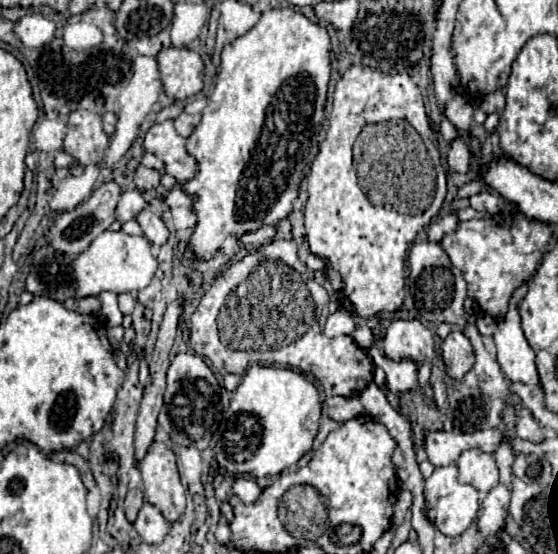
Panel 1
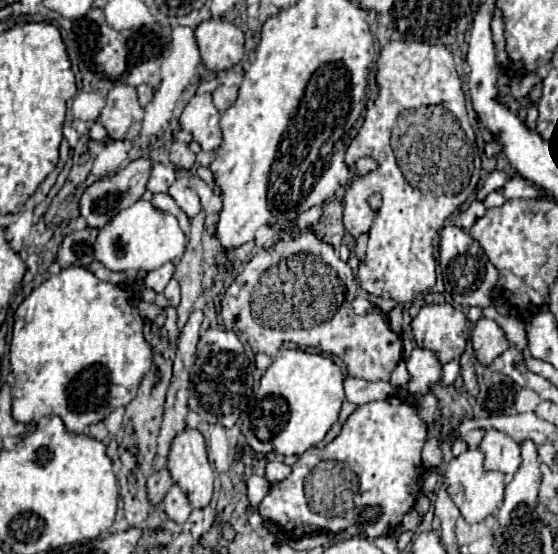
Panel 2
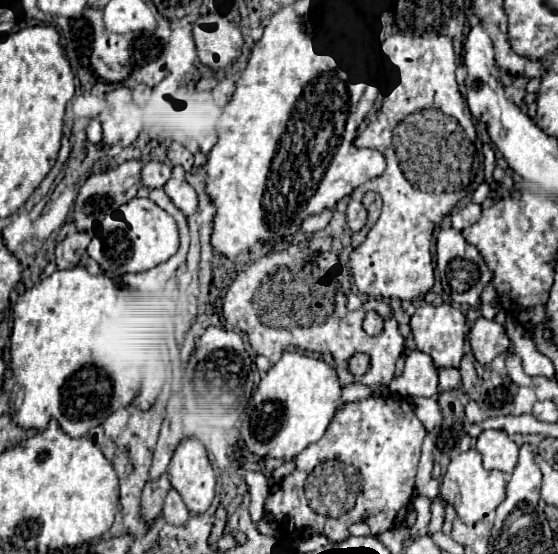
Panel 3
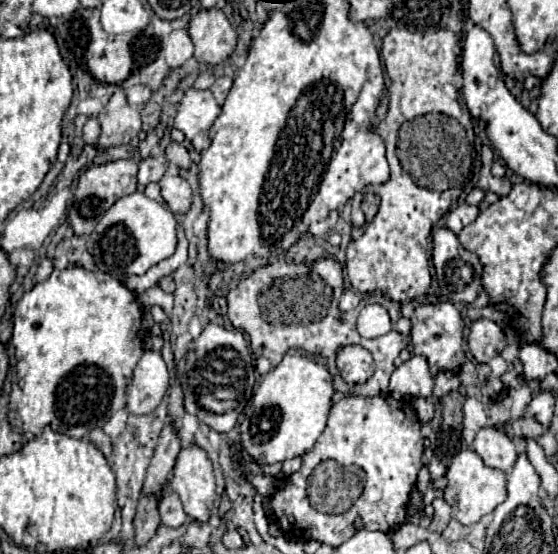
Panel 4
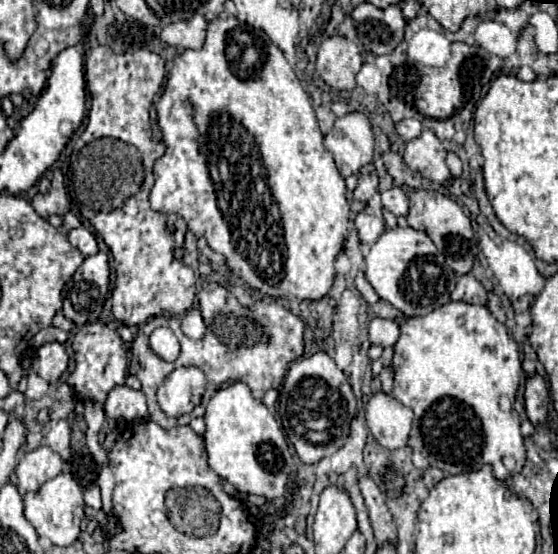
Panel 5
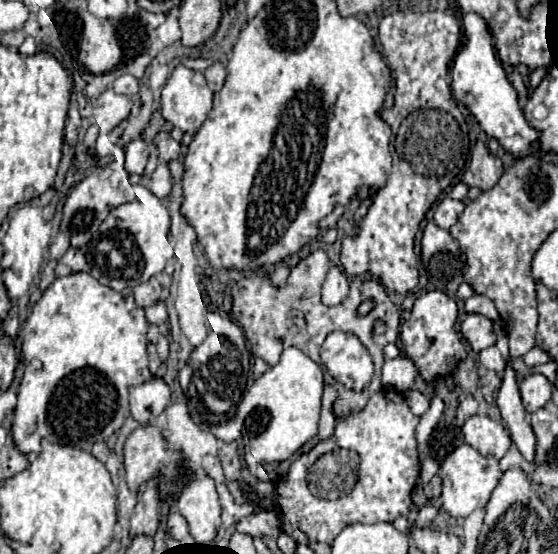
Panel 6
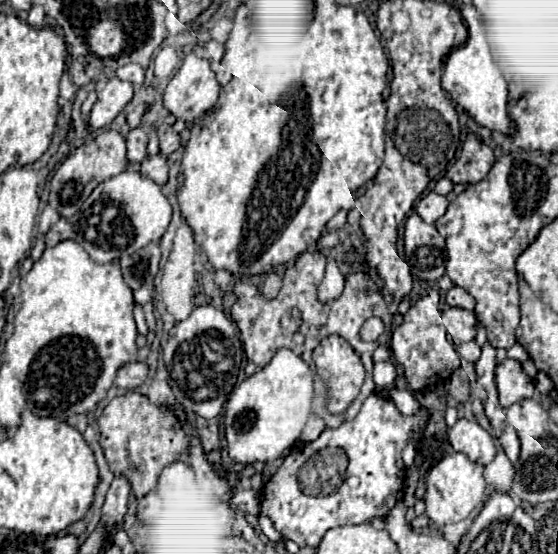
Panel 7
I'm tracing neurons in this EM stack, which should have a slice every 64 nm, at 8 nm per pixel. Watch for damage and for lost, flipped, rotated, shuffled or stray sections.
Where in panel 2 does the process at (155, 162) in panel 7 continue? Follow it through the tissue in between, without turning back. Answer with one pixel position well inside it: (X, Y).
(188, 200)

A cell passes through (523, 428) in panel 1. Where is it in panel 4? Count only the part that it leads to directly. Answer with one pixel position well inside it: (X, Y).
(541, 407)

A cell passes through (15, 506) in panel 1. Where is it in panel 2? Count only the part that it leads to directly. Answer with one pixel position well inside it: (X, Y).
(57, 489)

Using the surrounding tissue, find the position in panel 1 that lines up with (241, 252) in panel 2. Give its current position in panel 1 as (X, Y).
(207, 275)

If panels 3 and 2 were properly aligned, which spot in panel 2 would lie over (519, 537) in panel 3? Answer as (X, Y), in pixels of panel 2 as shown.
(519, 537)

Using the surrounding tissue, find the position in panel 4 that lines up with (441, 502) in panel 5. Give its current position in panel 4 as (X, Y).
(89, 466)

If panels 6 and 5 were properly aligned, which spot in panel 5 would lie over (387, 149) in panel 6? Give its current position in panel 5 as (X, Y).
(150, 182)

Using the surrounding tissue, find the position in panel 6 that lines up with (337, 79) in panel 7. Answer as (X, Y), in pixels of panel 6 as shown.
(342, 92)

